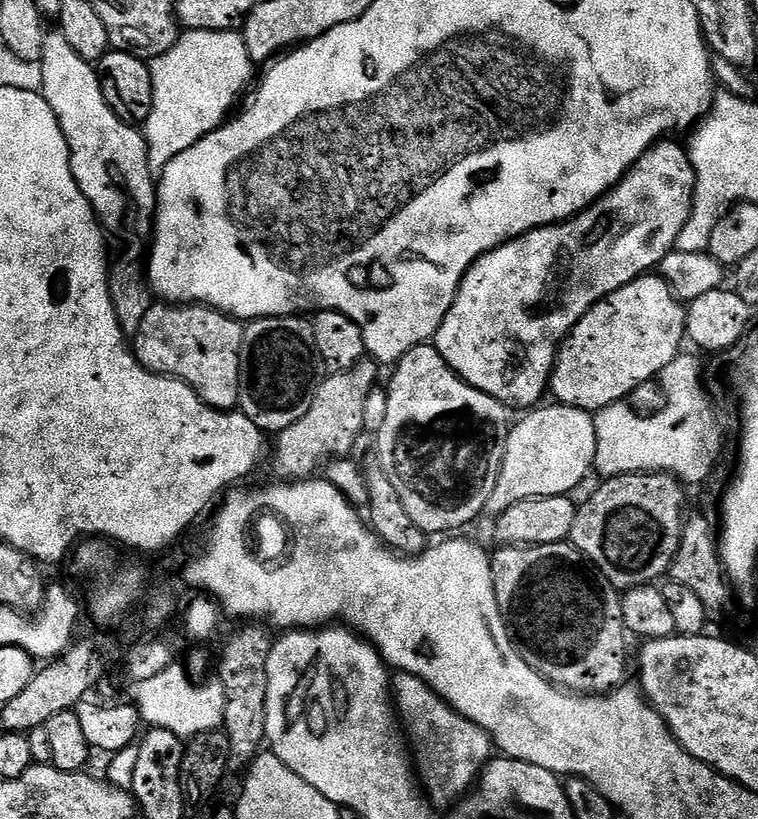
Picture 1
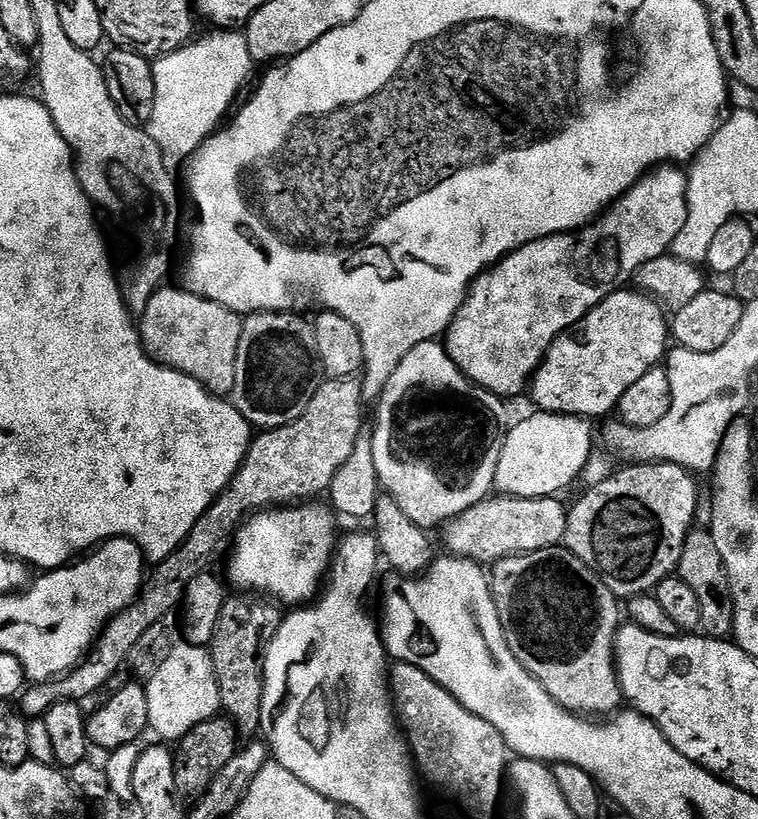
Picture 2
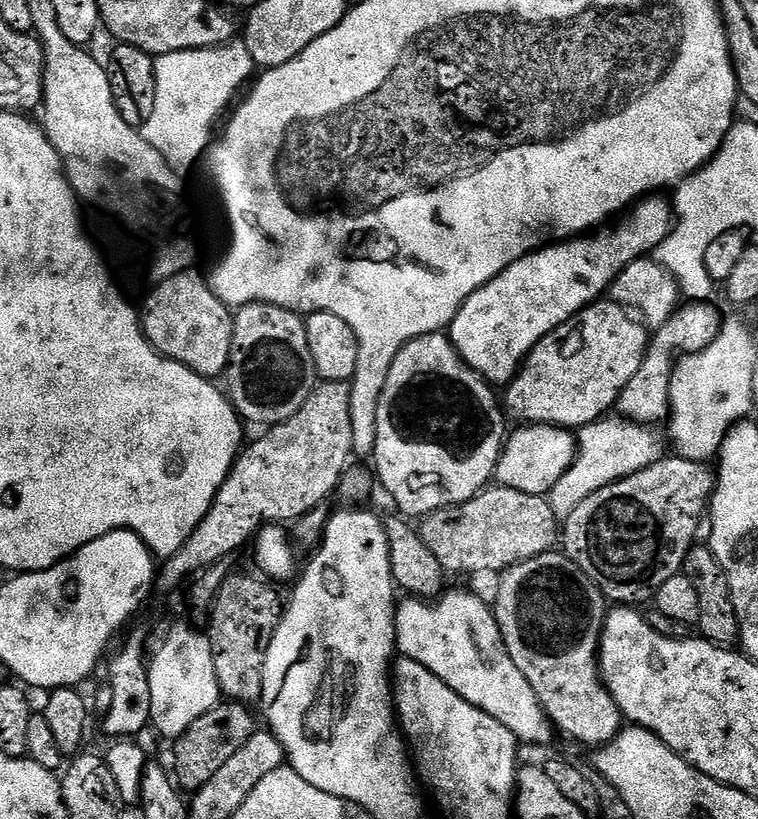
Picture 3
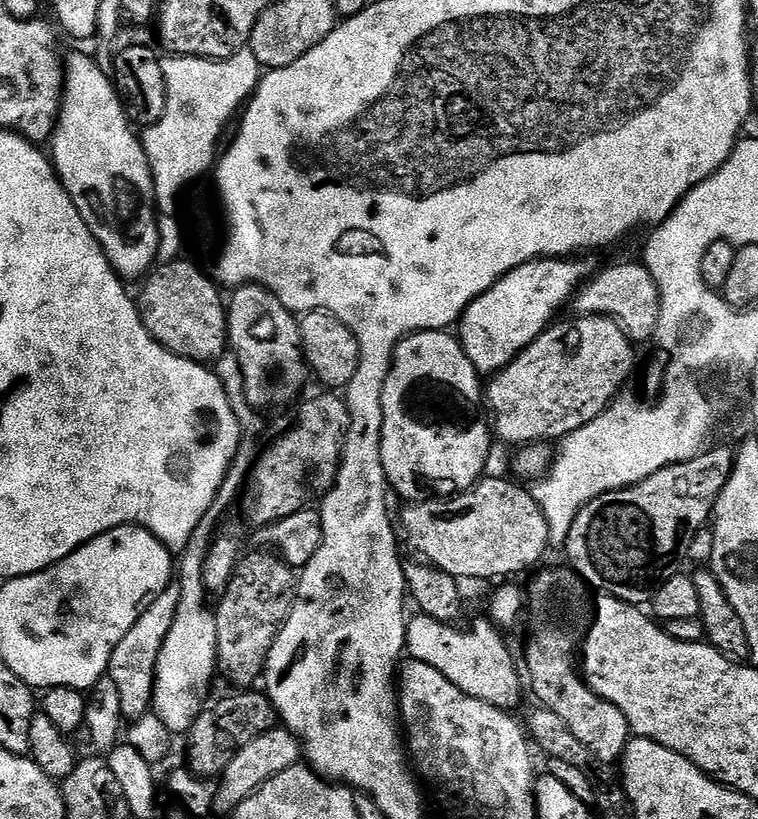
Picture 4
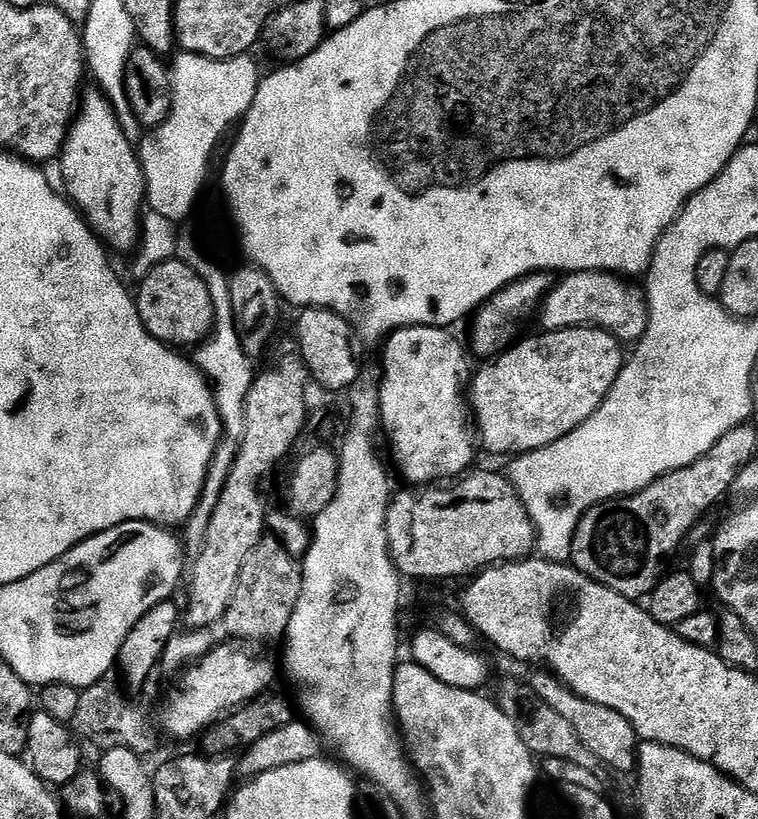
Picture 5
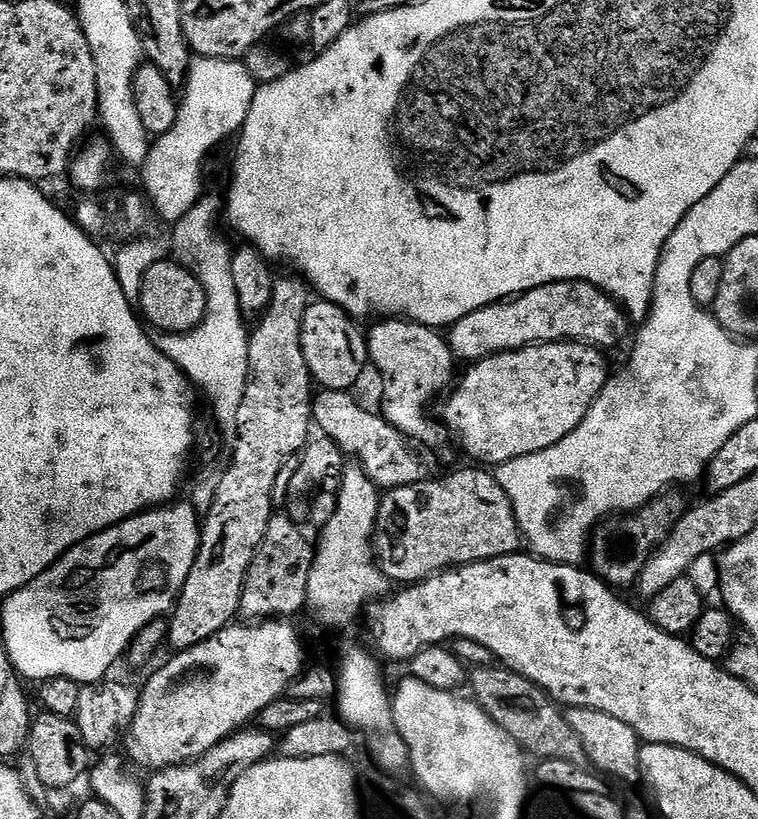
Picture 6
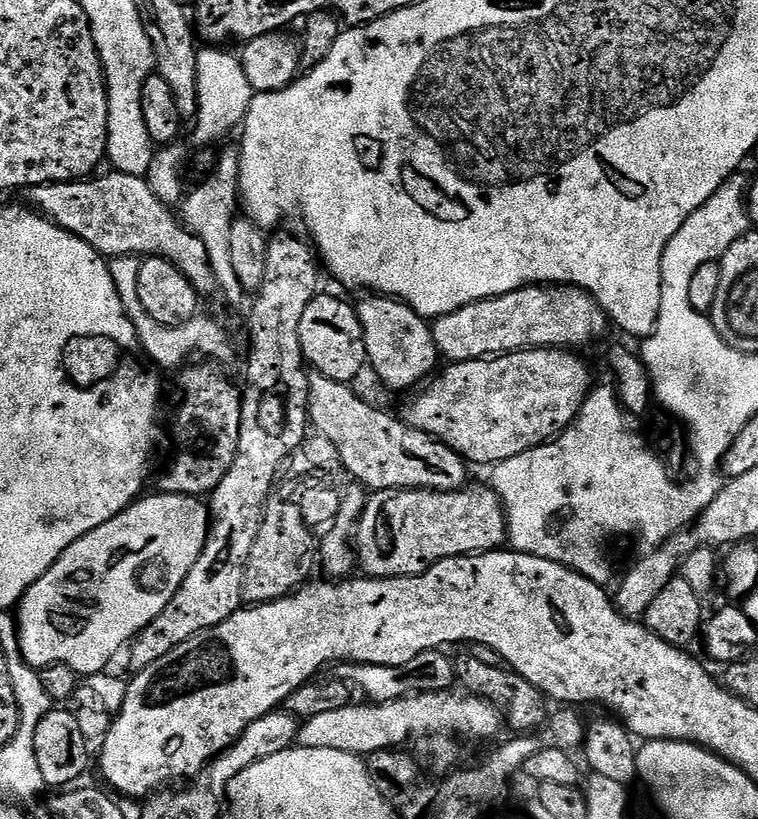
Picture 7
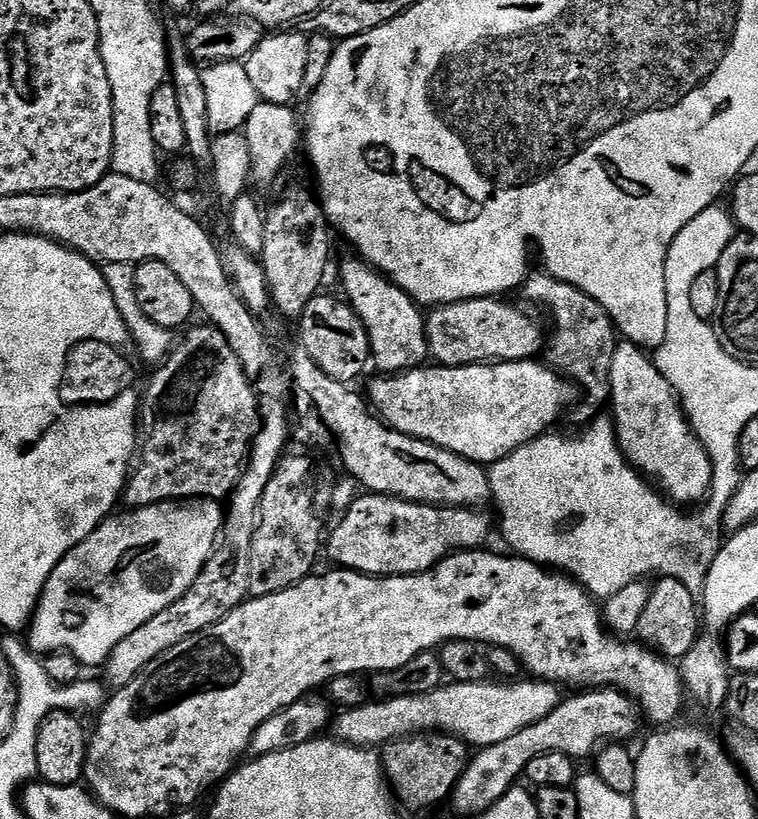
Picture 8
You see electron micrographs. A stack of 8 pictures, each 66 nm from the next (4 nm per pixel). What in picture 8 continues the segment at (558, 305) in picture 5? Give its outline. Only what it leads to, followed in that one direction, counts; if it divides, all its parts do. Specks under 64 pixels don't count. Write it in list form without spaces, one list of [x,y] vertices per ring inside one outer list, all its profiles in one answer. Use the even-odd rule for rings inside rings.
[[[485,298],[433,307],[424,322],[431,359],[446,368],[533,359],[537,355],[536,351],[545,347],[545,329],[540,329],[539,322],[530,313],[506,301],[504,298]]]

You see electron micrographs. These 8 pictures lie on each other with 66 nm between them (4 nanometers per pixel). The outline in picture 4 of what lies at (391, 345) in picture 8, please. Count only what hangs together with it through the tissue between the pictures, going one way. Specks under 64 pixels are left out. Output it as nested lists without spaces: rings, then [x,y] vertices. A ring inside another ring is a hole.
[[[451,331],[413,332],[411,336],[405,336],[400,341],[396,353],[392,356],[392,364],[388,367],[386,386],[382,390],[382,418],[384,419],[382,422],[382,466],[386,470],[389,489],[395,495],[397,492],[404,502],[419,502],[431,496],[436,498],[455,496],[457,492],[465,492],[468,488],[474,487],[485,475],[484,467],[488,464],[488,455],[492,452],[492,440],[494,441],[494,428],[486,415],[486,392],[482,387],[481,373],[477,372],[474,362],[470,362],[466,350]]]

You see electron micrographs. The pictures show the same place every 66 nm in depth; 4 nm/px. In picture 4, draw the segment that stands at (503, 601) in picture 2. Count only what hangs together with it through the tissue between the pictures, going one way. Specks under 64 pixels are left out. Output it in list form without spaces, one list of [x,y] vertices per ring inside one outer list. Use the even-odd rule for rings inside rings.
[[[568,566],[563,567],[541,567],[535,573],[537,576],[528,584],[528,628],[532,633],[529,634],[528,645],[524,648],[523,667],[526,669],[527,679],[528,676],[532,679],[532,692],[540,699],[537,701],[543,707],[554,710],[554,714],[558,714],[558,718],[562,718],[562,722],[570,726],[574,738],[578,738],[578,742],[582,742],[582,746],[586,746],[590,754],[594,754],[604,764],[615,765],[628,749],[628,741],[633,731],[626,722],[626,714],[622,714],[618,706],[606,702],[598,694],[594,694],[594,690],[590,690],[578,667],[578,653],[585,636],[588,635],[588,627],[592,624],[594,596],[589,585],[584,583],[583,578],[575,570]]]

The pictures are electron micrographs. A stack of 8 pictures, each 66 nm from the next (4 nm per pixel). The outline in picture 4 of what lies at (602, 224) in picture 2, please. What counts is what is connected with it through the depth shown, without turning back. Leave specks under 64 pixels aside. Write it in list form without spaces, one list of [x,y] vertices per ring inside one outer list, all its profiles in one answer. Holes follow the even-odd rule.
[[[541,258],[531,260],[514,270],[510,270],[501,280],[494,282],[478,298],[468,303],[468,309],[458,321],[458,339],[466,350],[470,362],[474,362],[477,372],[495,374],[509,364],[522,350],[526,350],[557,319],[556,311],[564,303],[571,301],[576,292],[589,279],[588,264],[584,258]]]

